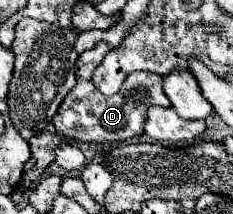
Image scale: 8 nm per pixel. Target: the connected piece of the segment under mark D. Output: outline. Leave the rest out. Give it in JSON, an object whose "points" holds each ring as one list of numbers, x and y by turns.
{"points":[[98,42,92,50,82,52,80,58,76,60,78,84,66,94,56,116,52,118,58,134,62,134,68,140,90,142,90,144,126,142,144,134,142,128,150,106,170,106,170,100,162,90,162,76,154,72,134,72,124,80,124,86,118,90,118,94,102,96,92,82,92,74,108,50,112,50,110,44]]}

